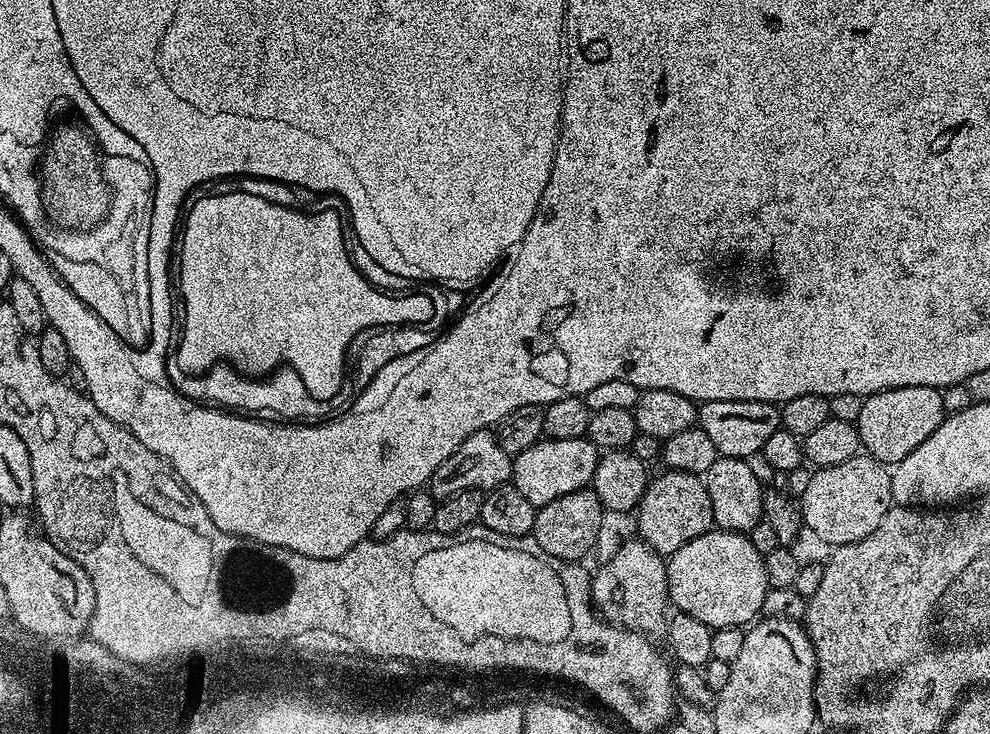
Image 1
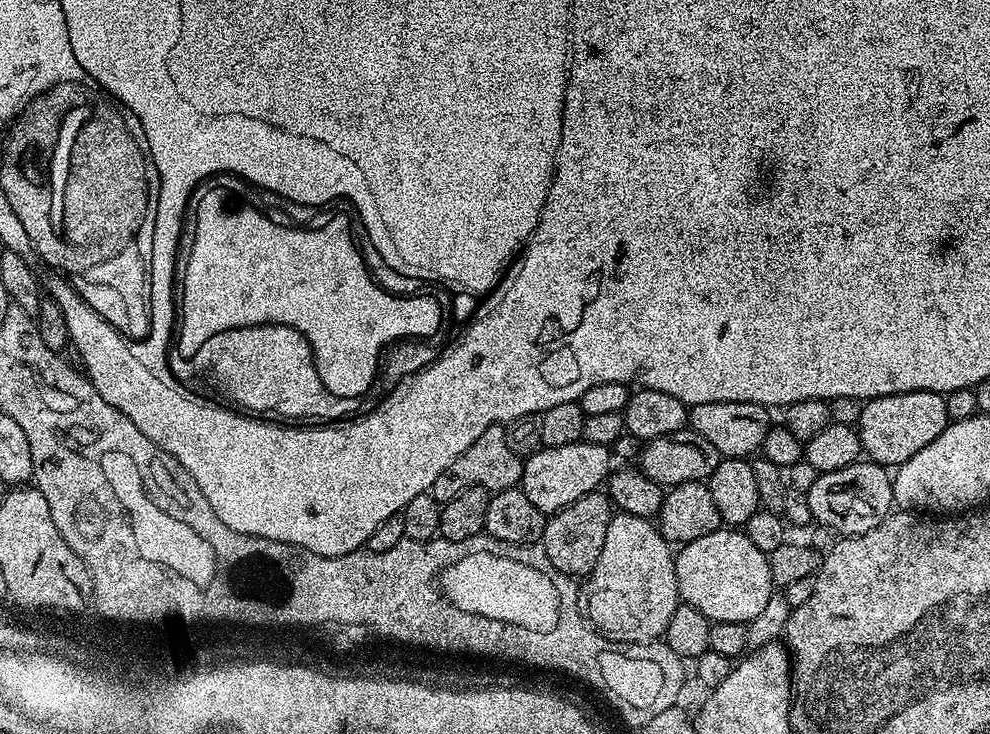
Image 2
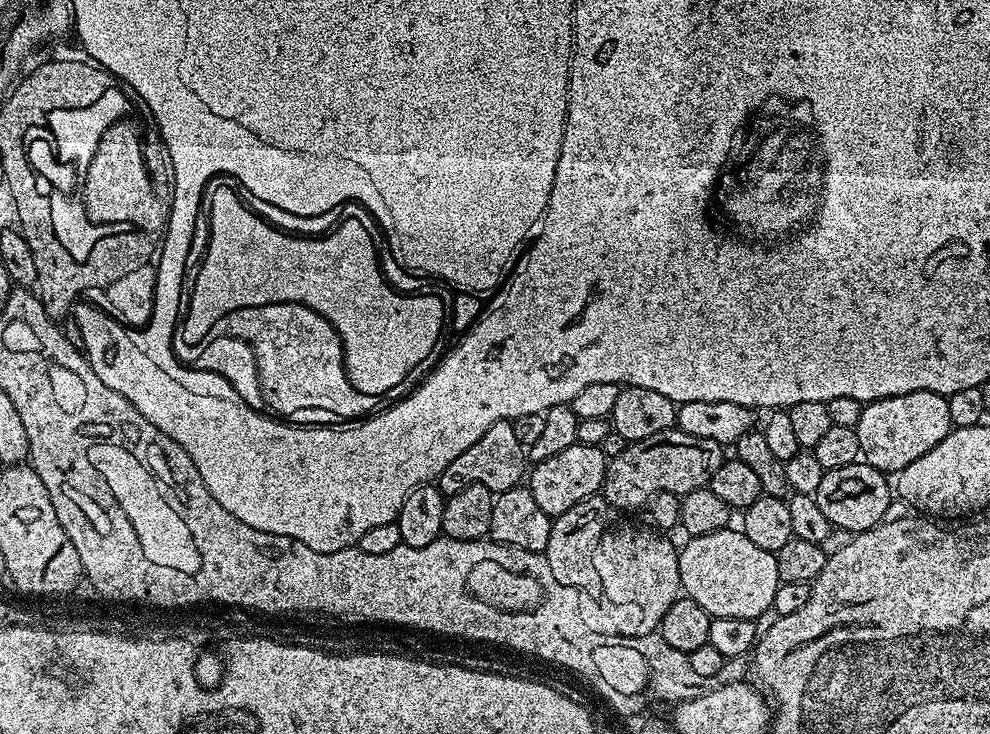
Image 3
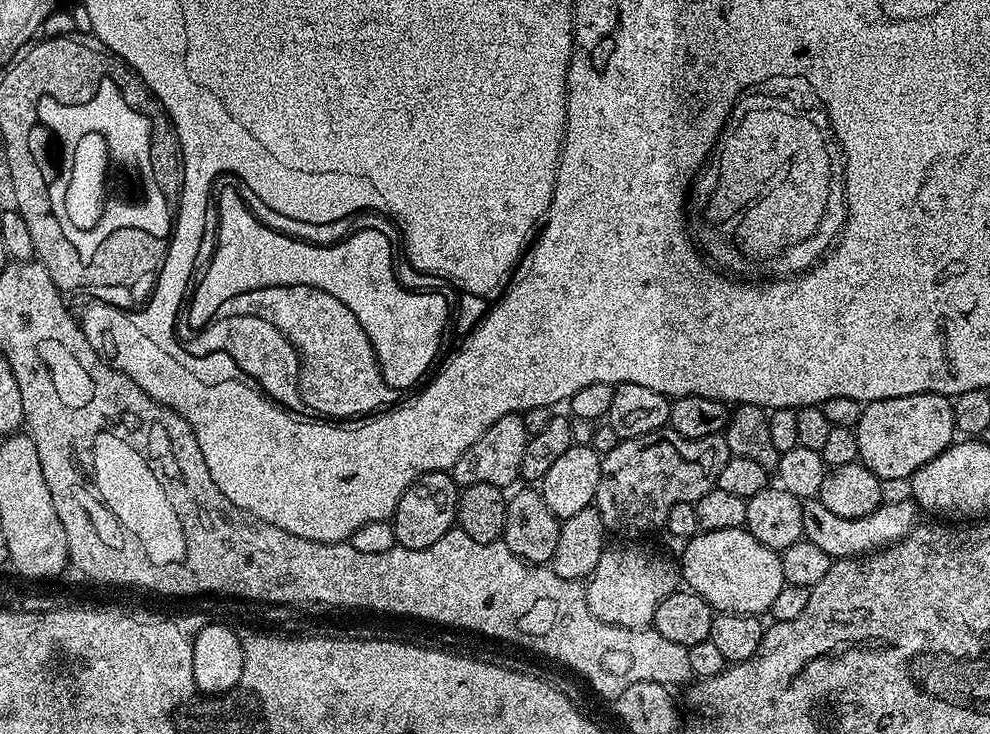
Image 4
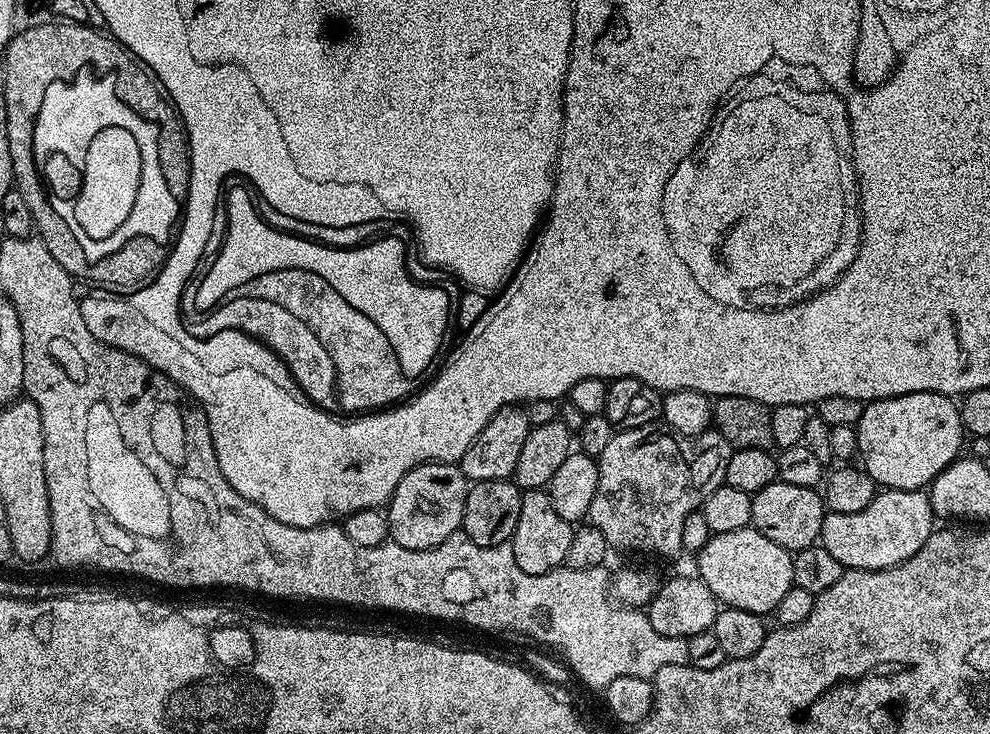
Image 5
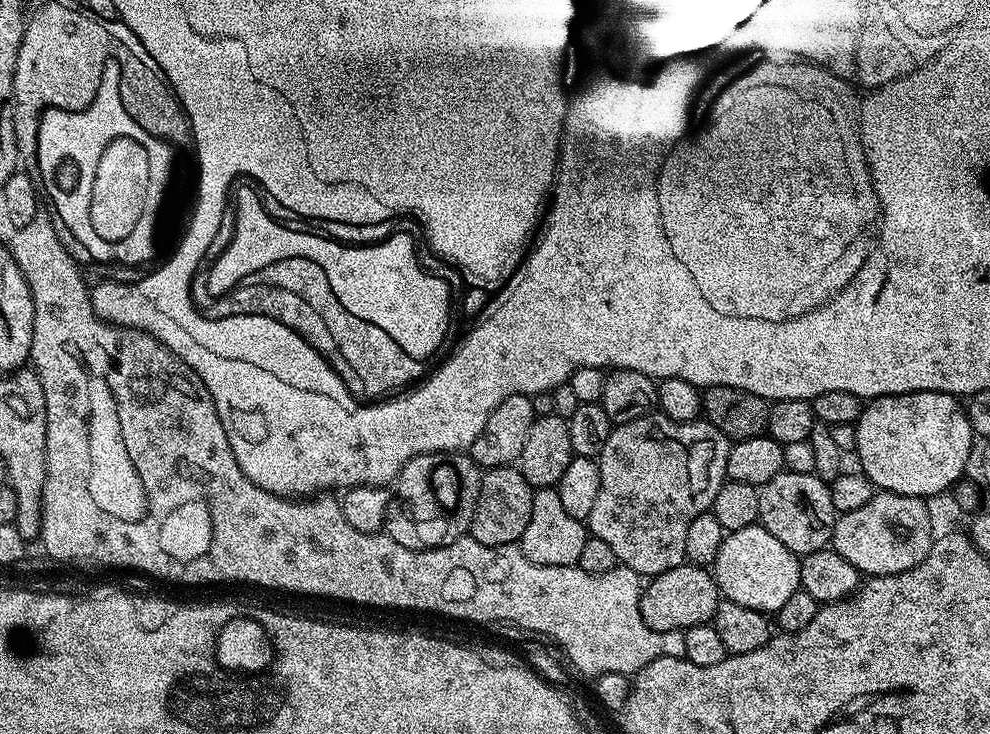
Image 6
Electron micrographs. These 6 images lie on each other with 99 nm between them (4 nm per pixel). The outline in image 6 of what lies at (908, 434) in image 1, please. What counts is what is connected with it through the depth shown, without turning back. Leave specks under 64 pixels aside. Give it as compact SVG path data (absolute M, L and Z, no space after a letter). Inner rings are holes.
M907 392L897 396L878 396L864 405L856 426L855 459L860 459L859 471L872 479L877 489L894 495L929 498L947 493L961 479L972 456L974 437L965 405L948 392Z

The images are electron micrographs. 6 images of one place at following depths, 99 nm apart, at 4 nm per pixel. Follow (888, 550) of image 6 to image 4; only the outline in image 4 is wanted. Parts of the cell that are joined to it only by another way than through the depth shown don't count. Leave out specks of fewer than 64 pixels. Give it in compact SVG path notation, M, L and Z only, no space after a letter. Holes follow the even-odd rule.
M818 498L802 502L803 539L821 548L833 558L851 558L853 556L869 555L888 547L901 540L906 532L917 521L918 515L915 505L906 500L881 503L874 511L862 518L840 518L822 506Z

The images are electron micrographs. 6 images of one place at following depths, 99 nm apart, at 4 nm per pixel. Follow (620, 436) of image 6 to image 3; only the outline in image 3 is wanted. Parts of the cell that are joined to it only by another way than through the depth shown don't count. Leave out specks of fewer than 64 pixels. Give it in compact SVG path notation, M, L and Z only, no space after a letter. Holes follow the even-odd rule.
M671 428L650 438L633 440L622 454L611 457L604 475L602 495L613 509L643 509L659 492L683 498L687 492L707 488L714 470L722 466L725 458L725 449L718 442L710 442L710 438L694 438L694 434Z

